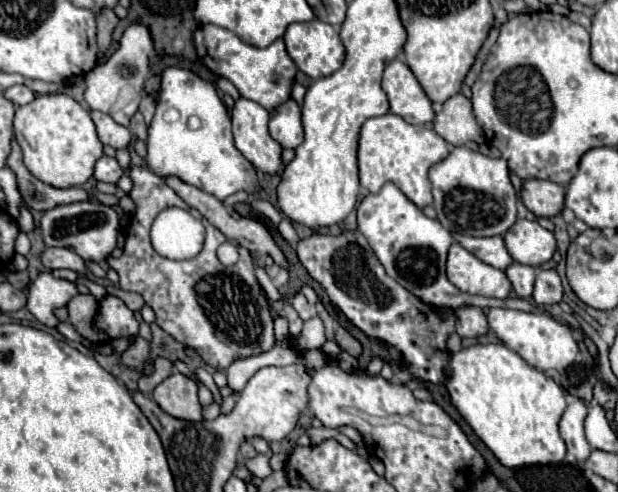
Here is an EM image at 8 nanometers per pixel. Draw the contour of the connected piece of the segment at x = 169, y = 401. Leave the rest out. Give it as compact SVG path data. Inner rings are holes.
M171 374L153 390L155 402L171 416L197 422L197 384L183 374Z

